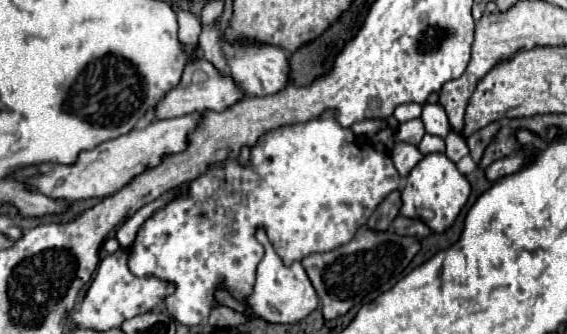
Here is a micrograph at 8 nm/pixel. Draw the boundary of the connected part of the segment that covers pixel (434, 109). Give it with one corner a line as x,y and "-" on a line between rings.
435,102
435,104
425,104
425,106
423,106
423,116
421,116
421,120
423,120
423,124
425,124
425,130
427,130
429,134
433,134
433,136
445,138
445,136
449,134
449,130
451,130
449,118
447,118
447,114
445,114
445,108
443,108
439,102

